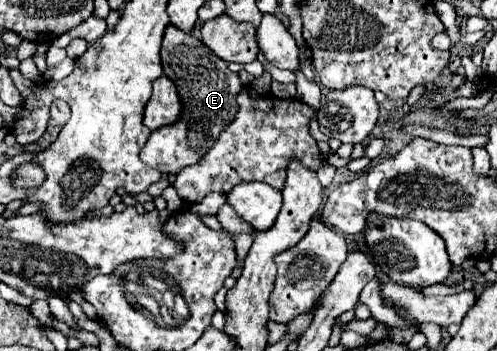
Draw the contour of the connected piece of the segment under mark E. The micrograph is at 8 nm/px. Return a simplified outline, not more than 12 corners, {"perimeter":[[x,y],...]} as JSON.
{"perimeter":[[168,25],[162,69],[176,123],[150,133],[146,165],[196,165],[238,113],[238,73]]}

